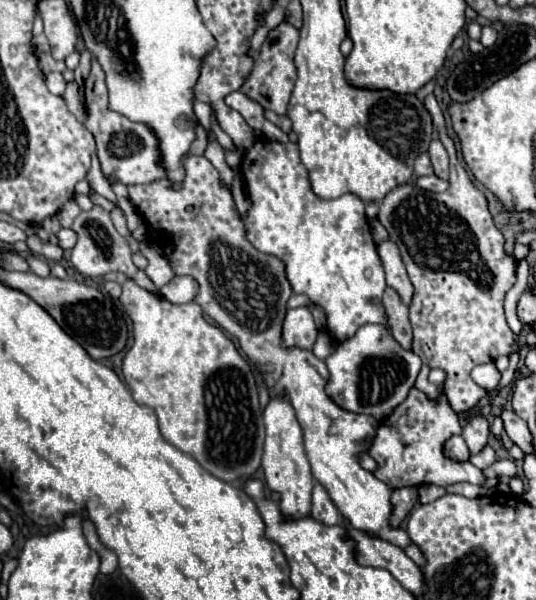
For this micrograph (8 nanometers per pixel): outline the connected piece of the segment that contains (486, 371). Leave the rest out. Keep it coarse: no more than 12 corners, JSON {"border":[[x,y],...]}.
{"border":[[493,363],[477,365],[471,371],[475,383],[485,389],[497,387]]}

